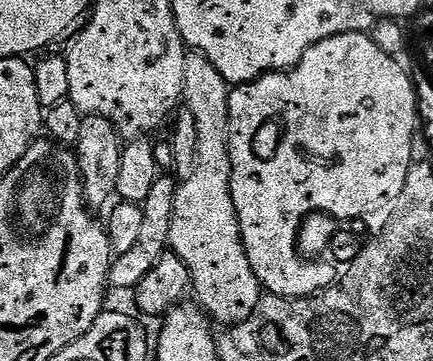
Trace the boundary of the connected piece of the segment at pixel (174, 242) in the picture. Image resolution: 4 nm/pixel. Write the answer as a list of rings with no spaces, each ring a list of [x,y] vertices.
[[[186,52],[183,63],[184,108],[195,115],[195,128],[199,131],[199,147],[195,155],[195,167],[189,177],[177,186],[174,197],[174,211],[171,212],[171,227],[168,248],[183,263],[189,272],[192,292],[197,292],[196,304],[218,326],[232,327],[251,319],[255,307],[259,307],[263,290],[255,271],[251,271],[251,259],[243,247],[243,235],[239,231],[239,215],[235,211],[235,199],[231,199],[231,155],[229,154],[229,94],[228,81],[211,67],[211,63],[201,53]]]

